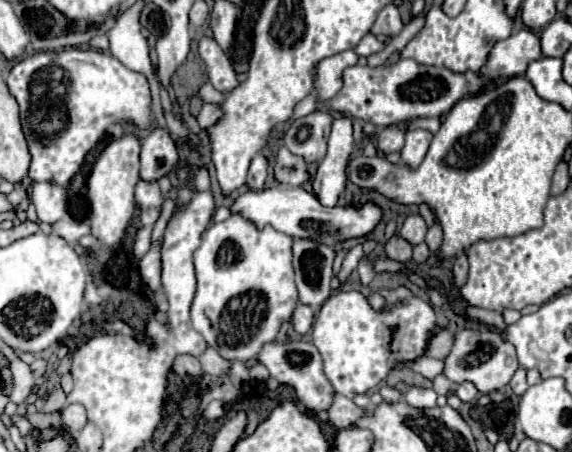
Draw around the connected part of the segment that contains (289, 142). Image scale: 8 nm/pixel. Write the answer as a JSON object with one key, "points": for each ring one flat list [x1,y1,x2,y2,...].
{"points":[[317,109,301,119,295,119,285,133,285,147,293,155,307,159,307,165,319,163,327,151,331,123,331,113,323,109]]}

